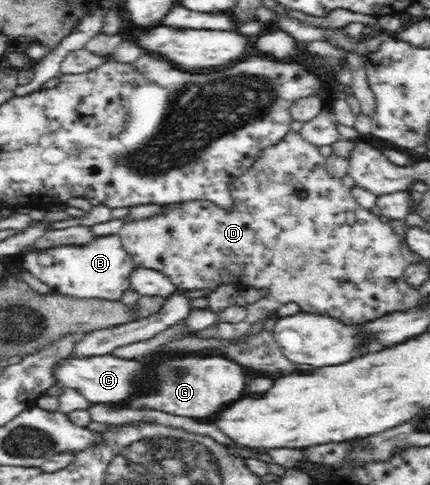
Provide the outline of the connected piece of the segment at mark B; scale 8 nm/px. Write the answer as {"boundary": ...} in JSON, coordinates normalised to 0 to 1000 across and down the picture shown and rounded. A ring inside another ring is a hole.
{"boundary":[[[270,482],[226,487],[221,497],[188,505],[151,505],[123,513],[72,513],[51,524],[53,553],[133,606],[165,614],[281,619],[302,596],[305,563],[316,555],[307,530],[288,515]]]}

